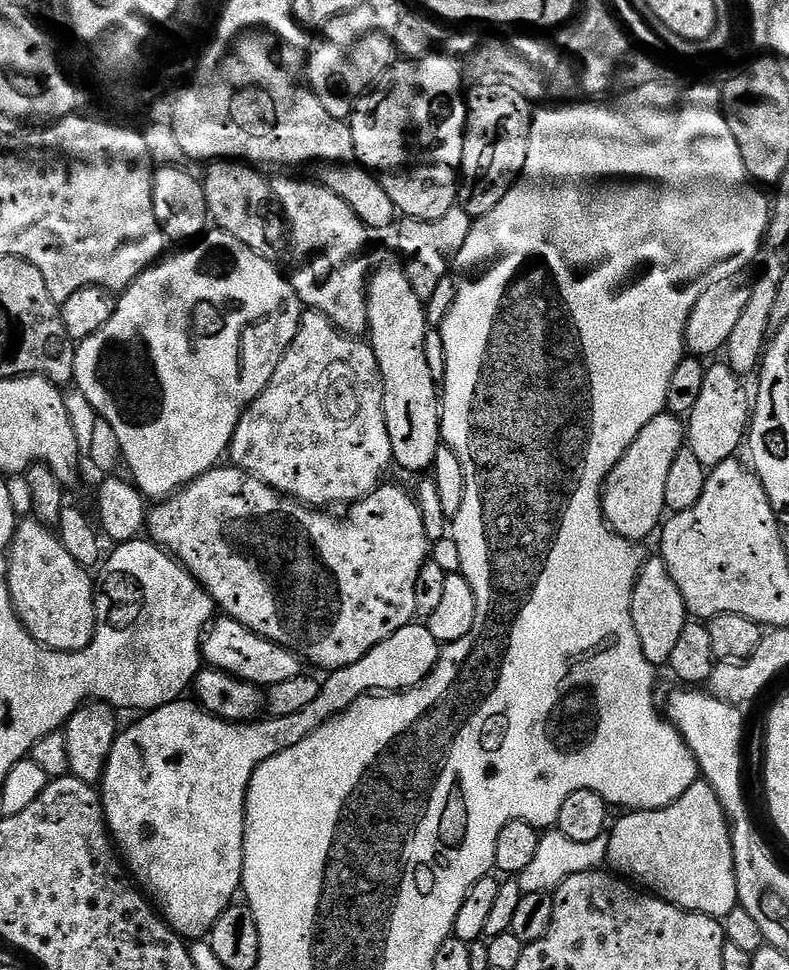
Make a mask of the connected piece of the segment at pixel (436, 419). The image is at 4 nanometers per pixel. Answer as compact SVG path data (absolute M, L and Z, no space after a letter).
M399 259L384 260L377 268L375 265L371 269L368 278L366 336L374 350L374 358L378 358L378 370L382 374L386 430L390 430L392 459L395 467L405 468L408 472L420 472L416 474L424 474L431 469L434 458L442 446L440 434L442 396L438 391L438 381L434 378L434 374L430 374L430 366L426 363L426 334L430 331L430 323L425 307L425 301L414 294L414 288L410 286L410 278Z

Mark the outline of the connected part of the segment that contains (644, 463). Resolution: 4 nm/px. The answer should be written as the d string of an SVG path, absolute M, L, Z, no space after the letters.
M661 414L654 417L630 442L626 454L614 466L614 470L604 481L602 503L604 520L622 538L633 542L644 542L648 535L661 527L666 516L666 477L670 475L670 465L678 458L678 450L685 447L686 428L681 417Z

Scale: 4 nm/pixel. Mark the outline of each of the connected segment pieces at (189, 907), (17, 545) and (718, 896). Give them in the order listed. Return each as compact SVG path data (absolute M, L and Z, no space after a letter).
M413 622L402 626L402 630L398 630L398 634L390 634L390 638L386 638L386 642L378 642L378 646L374 646L374 650L370 650L370 654L358 658L358 662L350 662L350 666L329 671L325 675L328 677L323 677L318 698L314 698L314 702L310 702L310 706L306 706L298 714L272 716L267 718L268 720L260 718L255 722L234 724L230 720L218 718L212 712L205 712L199 703L187 704L187 699L181 698L174 701L173 704L163 704L160 708L145 711L141 715L144 717L137 724L130 725L125 732L123 729L117 735L102 781L104 819L108 822L109 833L123 863L130 869L131 875L138 881L139 887L150 893L151 899L158 905L164 919L181 938L188 942L203 941L211 933L214 922L218 922L218 918L222 918L222 914L233 904L241 891L244 883L244 802L248 798L248 784L252 780L256 767L270 757L277 756L279 752L285 752L290 746L298 746L298 742L302 742L302 738L310 738L310 734L314 734L314 730L318 730L326 722L330 722L338 714L342 714L347 708L354 706L354 702L358 702L363 696L404 692L407 688L418 687L434 670L441 651L442 646L436 641L434 634L430 634L427 623Z
M24 518L17 523L12 545L8 547L8 590L18 618L39 644L59 652L80 652L90 646L96 633L96 594L93 577L88 576L91 576L89 569L70 558L70 550L62 546L59 535L51 527L35 518Z
M706 782L690 786L690 790L682 794L682 798L665 808L645 812L628 810L621 816L624 817L617 824L615 821L607 833L606 864L615 875L659 896L662 900L685 908L688 912L722 918L738 907L740 899L734 870L730 821L724 813L722 802L718 802L718 794L714 794L714 790Z

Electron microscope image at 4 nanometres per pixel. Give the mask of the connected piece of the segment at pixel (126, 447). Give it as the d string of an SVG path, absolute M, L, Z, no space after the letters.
M212 230L185 252L165 255L163 259L147 268L141 276L123 292L119 293L114 318L98 330L98 334L90 334L90 338L76 344L76 378L75 387L86 394L90 406L94 406L97 417L105 420L113 427L118 442L121 444L120 454L123 463L128 463L131 479L140 480L180 480L191 482L206 474L211 468L217 467L220 460L232 446L232 435L242 418L242 414L266 390L270 378L274 378L274 370L278 370L278 362L286 354L290 342L294 342L294 334L298 334L298 326L302 315L300 299L296 297L296 289L279 272L273 261L262 258L250 250L250 246L242 246L238 238L219 230Z

